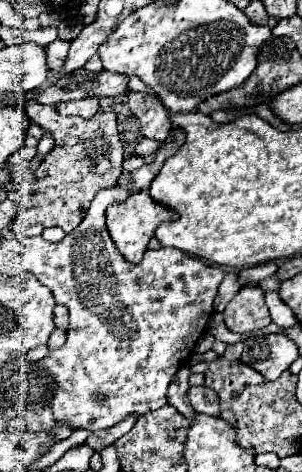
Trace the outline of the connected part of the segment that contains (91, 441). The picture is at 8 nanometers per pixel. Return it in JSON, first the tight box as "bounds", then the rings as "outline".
{"bounds":[86,414,132,450],"outline":[[[132,414],[126,416],[124,420],[120,420],[120,422],[118,422],[116,426],[112,426],[112,428],[92,432],[92,434],[88,436],[86,444],[88,444],[90,448],[94,448],[94,450],[102,450],[102,448],[114,444],[118,438],[122,438],[130,428],[132,428]]]}

